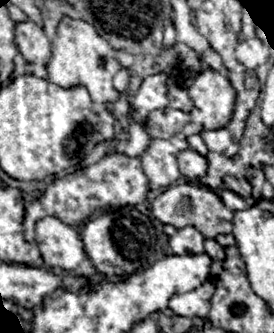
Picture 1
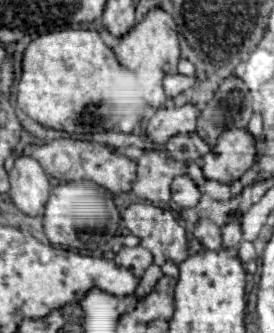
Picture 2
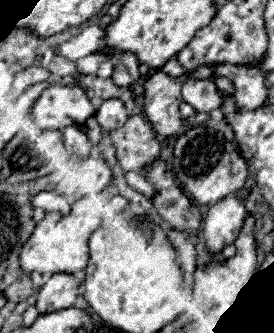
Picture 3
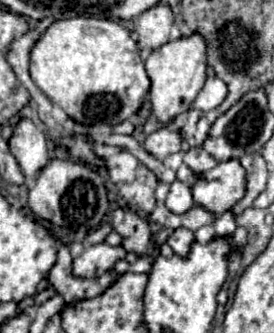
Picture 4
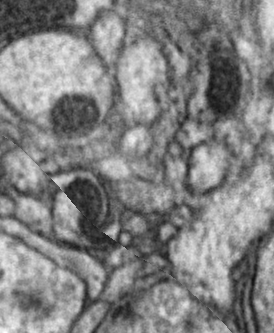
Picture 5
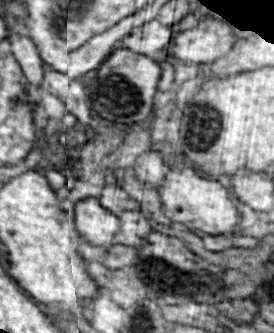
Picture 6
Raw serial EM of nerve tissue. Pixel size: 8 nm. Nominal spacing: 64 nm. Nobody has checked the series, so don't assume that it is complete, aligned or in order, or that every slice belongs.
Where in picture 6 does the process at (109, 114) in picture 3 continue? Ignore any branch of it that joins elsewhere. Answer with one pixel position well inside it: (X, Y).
(114, 199)

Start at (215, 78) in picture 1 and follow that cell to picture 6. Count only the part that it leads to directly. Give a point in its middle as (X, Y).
(98, 226)

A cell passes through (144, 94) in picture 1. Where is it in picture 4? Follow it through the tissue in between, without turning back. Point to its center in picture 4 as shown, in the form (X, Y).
(162, 144)

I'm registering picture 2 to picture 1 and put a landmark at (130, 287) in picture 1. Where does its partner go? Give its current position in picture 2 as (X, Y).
(65, 264)

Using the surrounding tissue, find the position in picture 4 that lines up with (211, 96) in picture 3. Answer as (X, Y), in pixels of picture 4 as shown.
(97, 261)

